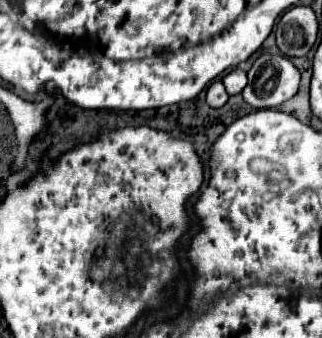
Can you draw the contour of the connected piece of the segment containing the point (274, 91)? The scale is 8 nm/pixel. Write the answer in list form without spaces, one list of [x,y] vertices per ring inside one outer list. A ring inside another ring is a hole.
[[[260,54],[248,72],[244,100],[256,110],[268,110],[290,100],[300,86],[300,70],[282,54]]]

